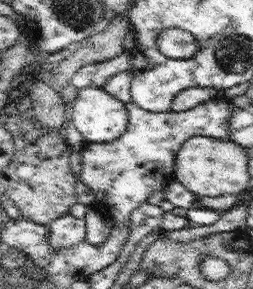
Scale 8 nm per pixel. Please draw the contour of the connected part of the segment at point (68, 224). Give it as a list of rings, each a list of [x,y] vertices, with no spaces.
[[[65,215],[57,218],[51,225],[48,244],[52,250],[67,250],[85,240],[85,222],[75,216]]]

